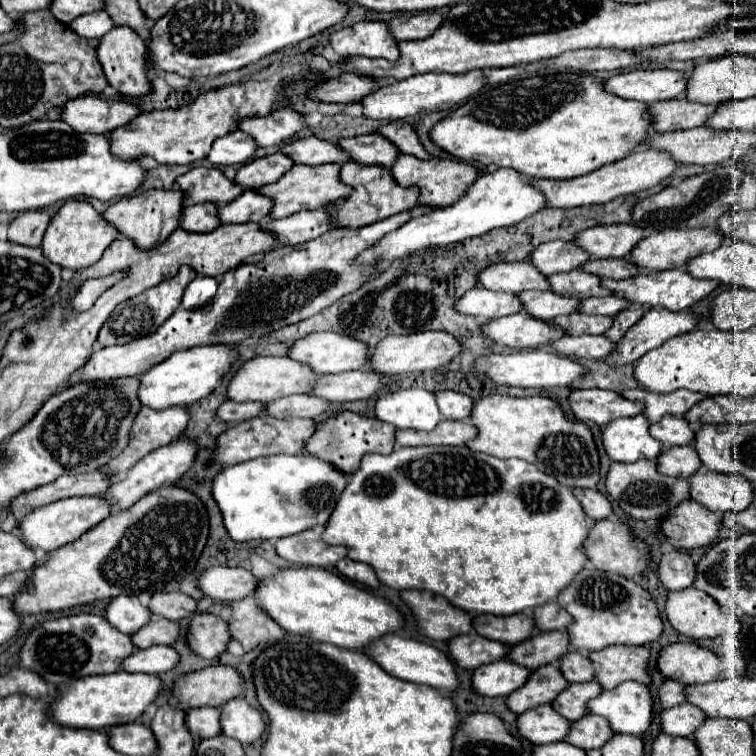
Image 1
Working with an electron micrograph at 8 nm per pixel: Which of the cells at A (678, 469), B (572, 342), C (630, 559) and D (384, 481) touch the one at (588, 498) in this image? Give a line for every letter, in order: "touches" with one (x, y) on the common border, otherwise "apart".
A: apart
B: apart
C: touches (601, 518)
D: touches (580, 505)

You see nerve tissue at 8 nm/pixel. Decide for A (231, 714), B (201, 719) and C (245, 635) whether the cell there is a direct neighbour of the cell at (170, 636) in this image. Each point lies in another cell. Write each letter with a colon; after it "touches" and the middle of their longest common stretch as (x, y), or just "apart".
A: apart
B: apart
C: apart

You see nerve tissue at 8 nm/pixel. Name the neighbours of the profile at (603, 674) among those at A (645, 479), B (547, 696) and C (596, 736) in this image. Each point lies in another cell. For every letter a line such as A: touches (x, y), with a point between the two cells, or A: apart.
A: apart
B: apart
C: apart

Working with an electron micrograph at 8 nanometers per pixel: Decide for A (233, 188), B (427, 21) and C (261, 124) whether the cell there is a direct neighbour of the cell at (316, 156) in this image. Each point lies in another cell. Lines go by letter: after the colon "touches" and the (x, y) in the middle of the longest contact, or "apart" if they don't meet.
A: apart
B: apart
C: touches (288, 141)

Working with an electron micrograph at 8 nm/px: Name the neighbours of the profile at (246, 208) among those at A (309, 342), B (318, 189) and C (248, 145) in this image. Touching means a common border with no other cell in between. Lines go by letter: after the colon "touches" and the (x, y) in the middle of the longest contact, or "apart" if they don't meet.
A: apart
B: touches (270, 197)
C: apart

